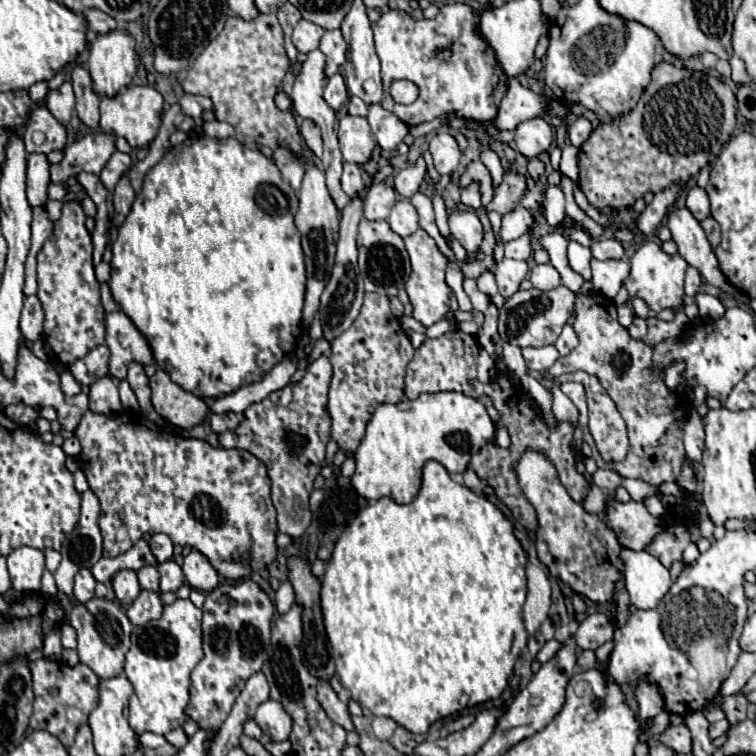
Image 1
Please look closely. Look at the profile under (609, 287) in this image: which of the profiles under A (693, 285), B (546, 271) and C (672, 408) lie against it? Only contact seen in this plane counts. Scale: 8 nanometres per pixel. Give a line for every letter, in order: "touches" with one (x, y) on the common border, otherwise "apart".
A: apart
B: apart
C: touches (600, 294)

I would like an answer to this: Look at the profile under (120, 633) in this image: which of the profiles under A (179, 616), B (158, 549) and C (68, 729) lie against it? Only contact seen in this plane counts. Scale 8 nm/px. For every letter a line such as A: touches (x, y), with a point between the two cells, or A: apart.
A: touches (128, 650)
B: apart
C: touches (91, 669)

